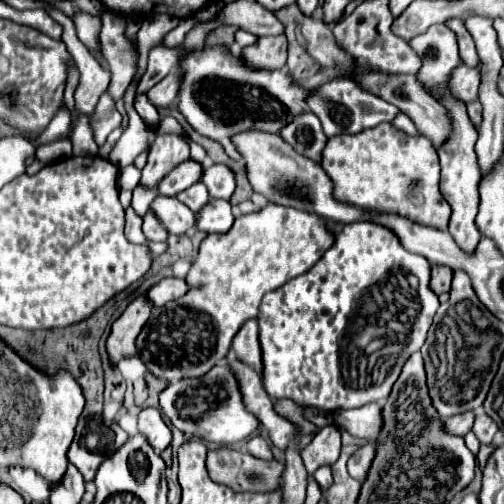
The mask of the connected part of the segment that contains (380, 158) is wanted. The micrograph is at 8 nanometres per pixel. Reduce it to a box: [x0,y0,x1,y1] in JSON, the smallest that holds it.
[322,125,450,229]

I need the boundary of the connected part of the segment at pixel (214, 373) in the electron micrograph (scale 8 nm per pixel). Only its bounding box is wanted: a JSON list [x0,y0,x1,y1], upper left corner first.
[160,365,262,445]

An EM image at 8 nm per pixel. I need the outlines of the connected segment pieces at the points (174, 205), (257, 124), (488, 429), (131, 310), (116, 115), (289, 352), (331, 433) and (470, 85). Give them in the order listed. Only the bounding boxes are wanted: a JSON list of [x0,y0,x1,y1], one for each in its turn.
[[150,197,196,233],[178,47,312,161],[472,411,498,443],[106,295,152,365],[92,93,122,147],[258,221,440,411],[302,425,340,475],[448,63,480,103]]

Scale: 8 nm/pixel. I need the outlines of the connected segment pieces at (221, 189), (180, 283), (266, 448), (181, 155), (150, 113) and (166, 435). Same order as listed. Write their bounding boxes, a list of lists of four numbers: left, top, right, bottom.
[[200,165,234,199],[146,277,188,307],[248,435,274,459],[140,133,190,189],[134,95,160,133],[138,407,172,453]]

